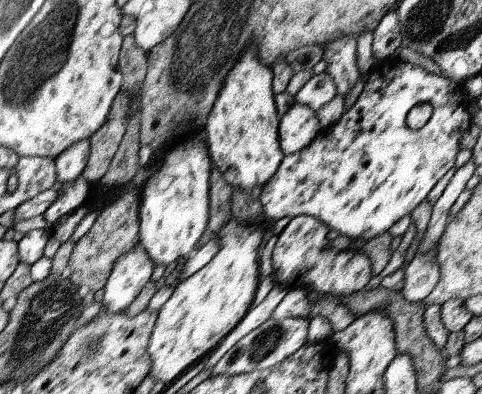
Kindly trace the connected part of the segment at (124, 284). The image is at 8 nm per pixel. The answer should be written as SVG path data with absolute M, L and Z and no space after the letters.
M139 245L119 256L104 286L102 306L105 311L125 311L149 282L153 268L151 257Z

